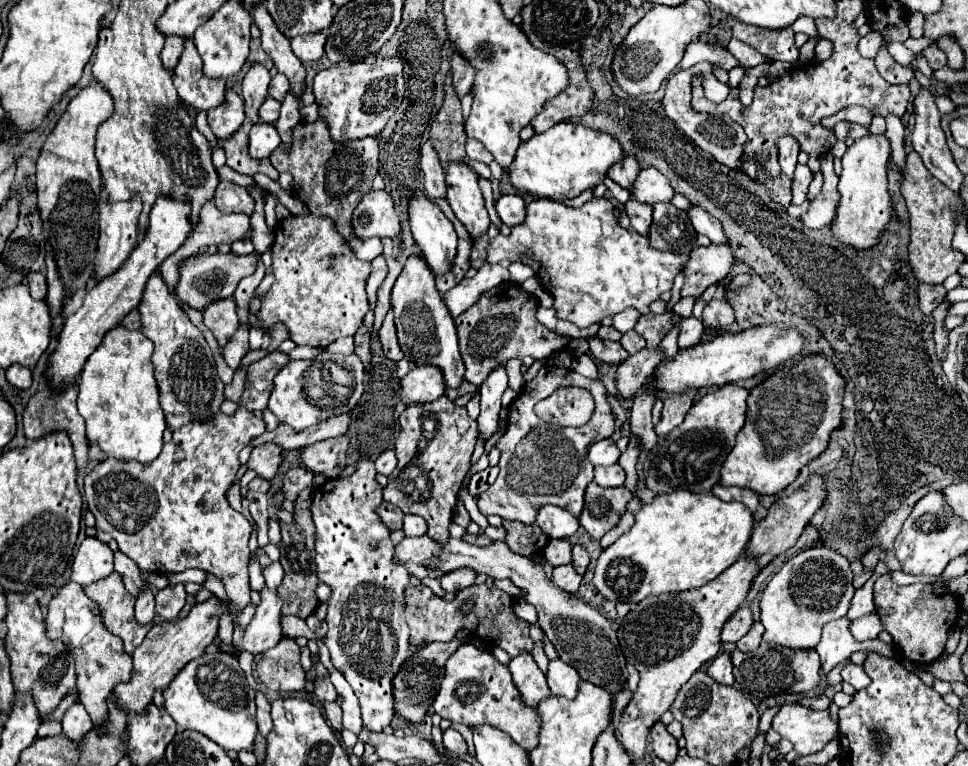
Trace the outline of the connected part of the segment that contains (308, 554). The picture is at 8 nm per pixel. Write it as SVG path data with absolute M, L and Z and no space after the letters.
M307 488L299 494L299 500L295 500L295 508L299 508L299 518L295 518L297 522L295 524L283 524L283 530L281 530L281 566L285 570L285 576L283 576L283 582L279 584L277 588L277 594L281 596L283 600L283 616L287 614L295 614L299 618L307 618L315 606L317 606L317 598L315 598L315 586L319 584L317 576L315 576L315 566L313 566L313 556L315 556L315 526L313 526L313 520L311 520L311 512L309 512L309 506L311 506L311 494L313 494L313 488Z

